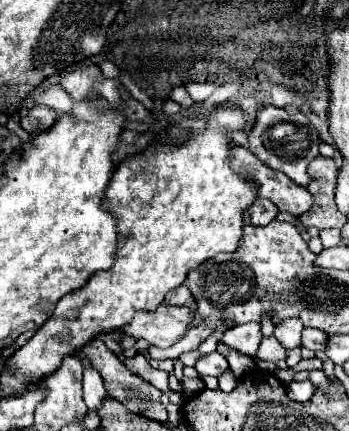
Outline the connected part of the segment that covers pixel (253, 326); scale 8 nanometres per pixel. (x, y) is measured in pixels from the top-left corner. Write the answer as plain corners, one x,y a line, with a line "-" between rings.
248,322
248,324
238,324
230,330
224,332
224,336
220,338
222,344
228,344
230,348
246,354
246,356
254,356
256,348
260,346
262,334
260,334
260,324
258,322

